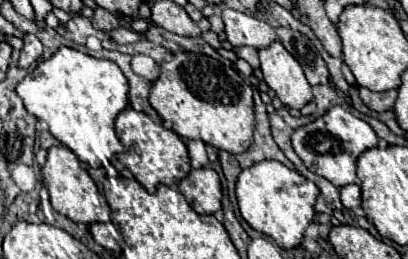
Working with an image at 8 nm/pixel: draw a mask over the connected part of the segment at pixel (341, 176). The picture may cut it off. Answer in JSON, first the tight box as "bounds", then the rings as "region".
{"bounds":[291,107,379,187],"region":[[[333,107],[325,115],[311,121],[309,125],[299,127],[293,133],[291,141],[293,141],[295,153],[301,157],[305,167],[309,171],[325,177],[327,181],[331,181],[335,187],[343,187],[343,185],[349,185],[349,183],[359,183],[359,177],[355,175],[357,157],[363,151],[379,145],[379,137],[375,135],[375,131],[365,121],[353,117],[343,107]]]}

